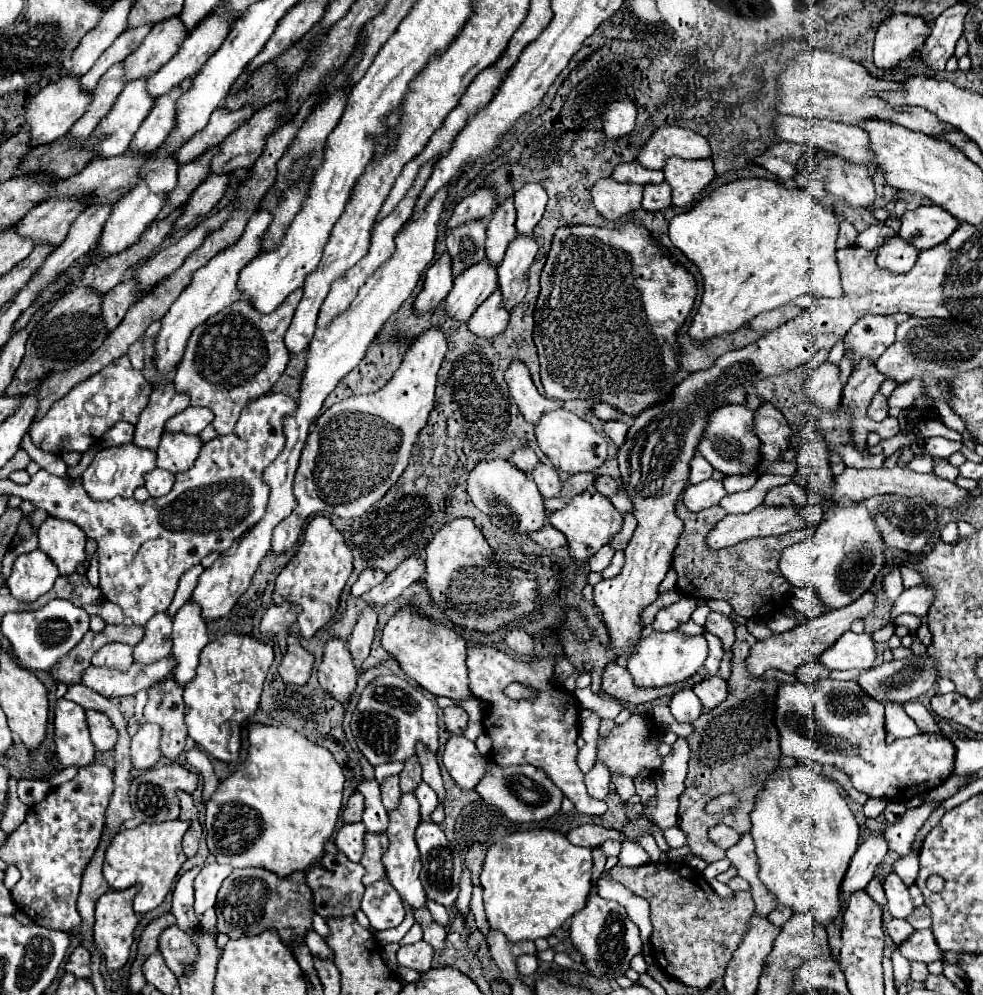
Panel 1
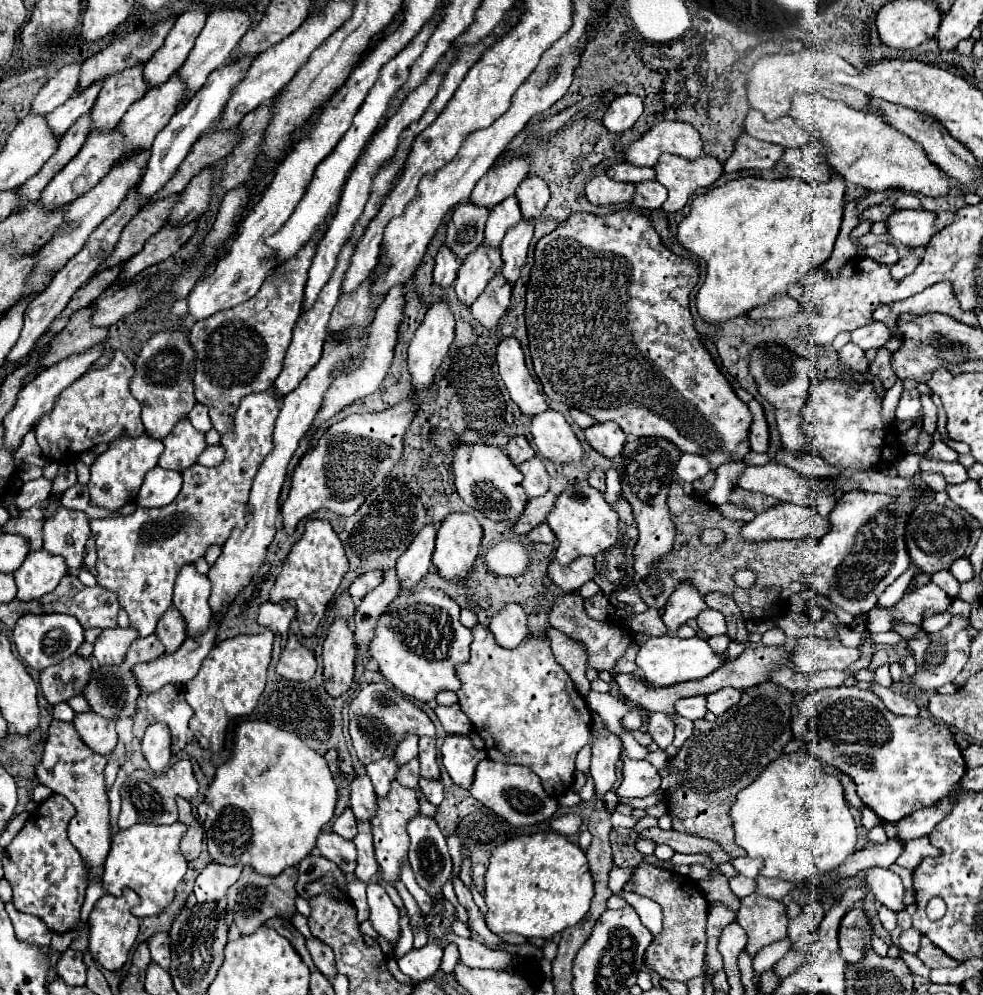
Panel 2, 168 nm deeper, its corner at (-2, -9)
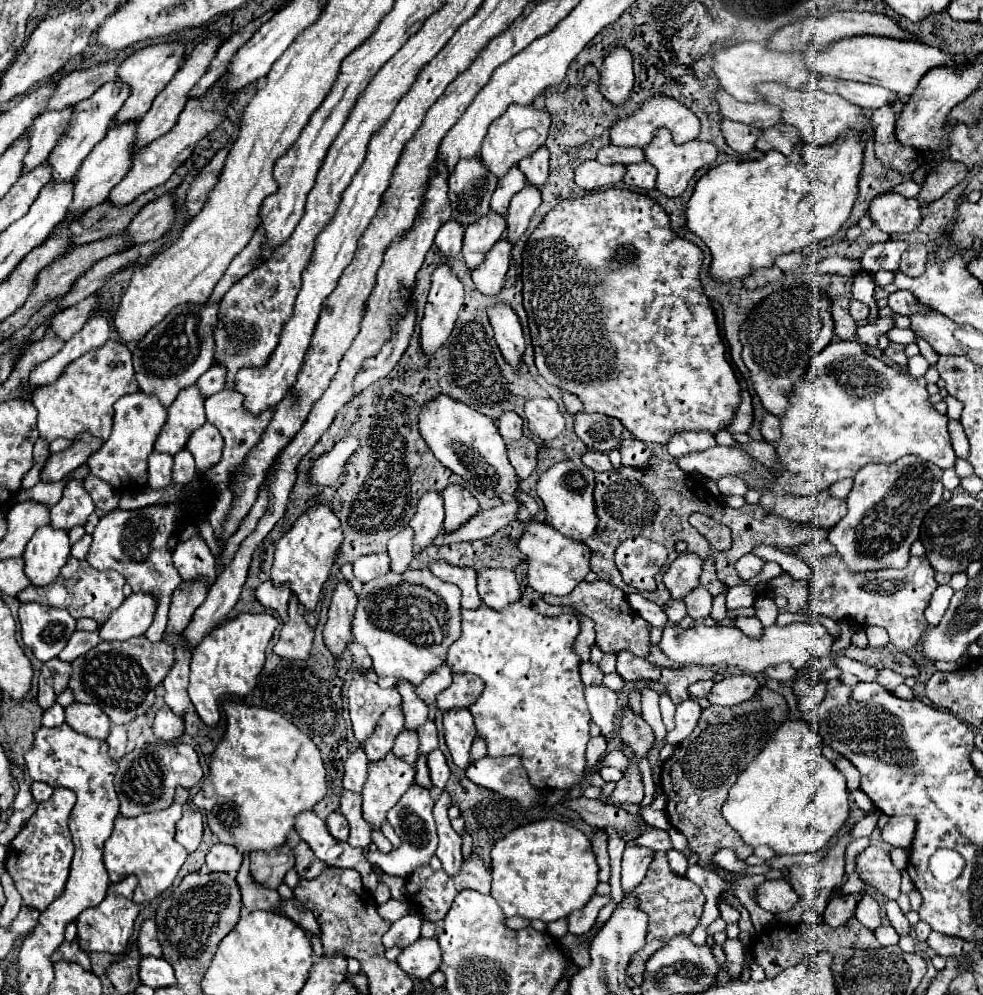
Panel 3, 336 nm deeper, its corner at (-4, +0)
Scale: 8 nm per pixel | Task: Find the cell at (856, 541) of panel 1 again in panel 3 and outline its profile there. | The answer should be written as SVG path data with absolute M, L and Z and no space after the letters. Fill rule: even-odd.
M903 456L891 464L885 464L885 462L865 464L857 472L855 484L847 496L849 512L837 526L833 526L833 530L829 530L829 542L837 548L843 562L851 570L875 570L877 562L879 562L879 568L905 566L905 558L909 558L909 548L919 538L919 530L921 530L921 522L925 514L941 502L941 494L943 494L941 474L943 470L939 466L915 456ZM909 510L915 510L915 520L913 516L909 516Z

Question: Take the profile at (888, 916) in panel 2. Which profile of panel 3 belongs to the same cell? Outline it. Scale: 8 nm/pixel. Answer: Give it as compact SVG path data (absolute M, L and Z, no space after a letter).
M889 900L885 904L885 910L887 910L887 918L891 922L891 926L897 930L899 936L907 936L911 932L911 924L909 920L905 918L905 914L899 910L899 906L895 900Z

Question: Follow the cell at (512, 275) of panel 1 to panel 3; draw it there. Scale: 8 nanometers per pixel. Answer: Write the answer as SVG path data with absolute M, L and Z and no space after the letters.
M527 184L523 190L519 190L511 204L509 204L509 212L507 212L507 238L511 244L515 244L521 234L525 232L531 216L535 214L535 210L541 204L541 190L537 186Z

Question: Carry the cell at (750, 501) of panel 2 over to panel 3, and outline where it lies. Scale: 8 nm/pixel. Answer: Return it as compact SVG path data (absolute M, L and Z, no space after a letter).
M725 476L725 478L719 478L717 480L717 488L723 496L731 496L731 494L745 494L747 490L747 484L739 478L739 476Z

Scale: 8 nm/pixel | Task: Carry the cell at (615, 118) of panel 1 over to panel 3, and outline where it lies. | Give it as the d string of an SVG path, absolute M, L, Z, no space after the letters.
M615 46L601 62L599 92L613 104L629 98L633 88L633 56L625 46Z

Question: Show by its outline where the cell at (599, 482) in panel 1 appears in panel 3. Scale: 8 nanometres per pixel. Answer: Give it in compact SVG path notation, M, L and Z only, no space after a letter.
M585 452L581 456L581 460L583 460L585 466L589 466L595 472L603 472L603 470L609 470L611 468L609 456L605 452Z

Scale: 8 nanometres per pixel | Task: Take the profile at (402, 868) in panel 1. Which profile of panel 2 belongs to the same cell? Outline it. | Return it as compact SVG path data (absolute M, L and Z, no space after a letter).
M395 781L391 785L391 795L387 795L387 799L377 799L379 803L379 811L375 815L375 819L371 819L371 827L373 827L373 843L375 843L375 855L377 855L377 863L381 865L383 871L383 879L389 885L395 885L401 879L401 865L409 859L407 851L409 851L409 833L407 833L407 823L419 815L419 799L417 793L413 789L407 787L399 787L399 783Z

